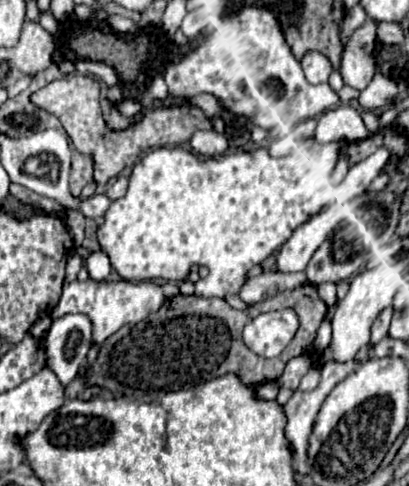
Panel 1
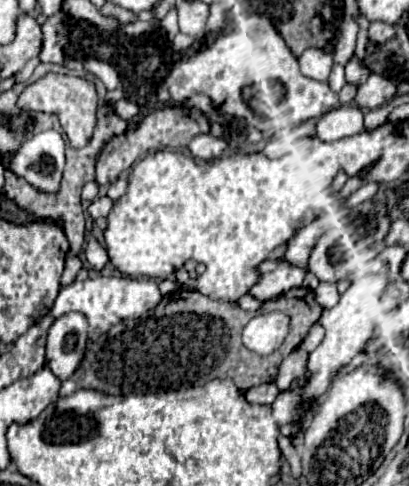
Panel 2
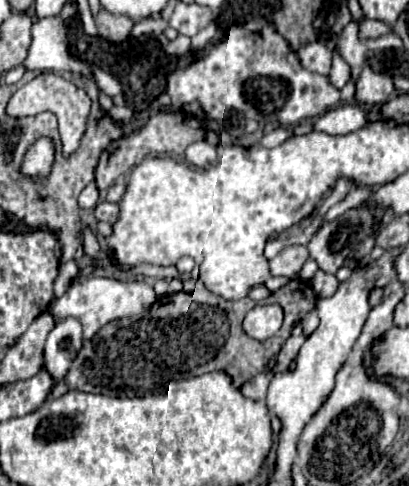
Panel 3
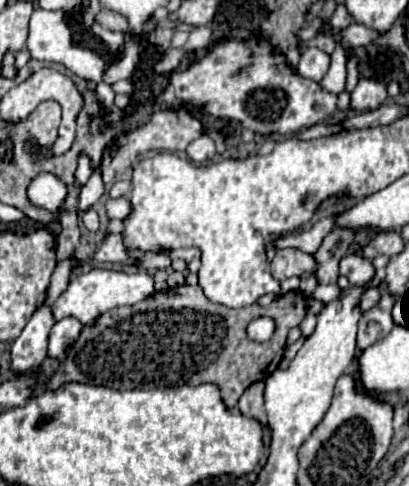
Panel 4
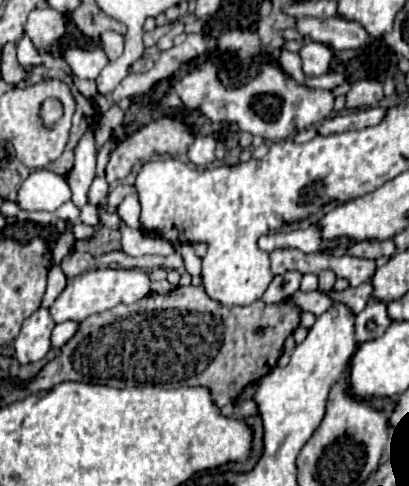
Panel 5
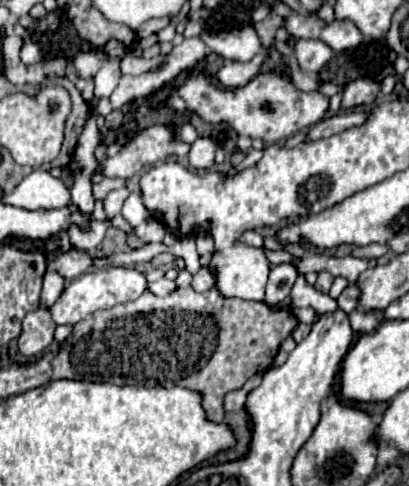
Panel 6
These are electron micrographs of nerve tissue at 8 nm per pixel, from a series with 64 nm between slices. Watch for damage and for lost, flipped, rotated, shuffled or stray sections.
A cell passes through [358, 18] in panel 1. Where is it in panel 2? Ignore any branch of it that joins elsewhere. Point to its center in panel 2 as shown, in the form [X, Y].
[344, 48]

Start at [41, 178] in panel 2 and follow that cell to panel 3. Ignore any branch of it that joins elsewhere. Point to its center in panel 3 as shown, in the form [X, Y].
[39, 161]

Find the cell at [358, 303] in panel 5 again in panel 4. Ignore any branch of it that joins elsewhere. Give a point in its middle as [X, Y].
[370, 299]

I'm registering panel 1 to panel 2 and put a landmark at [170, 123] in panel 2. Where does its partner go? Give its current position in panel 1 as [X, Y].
[171, 124]

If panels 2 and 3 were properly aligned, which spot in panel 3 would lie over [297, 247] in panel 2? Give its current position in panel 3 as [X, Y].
[296, 236]

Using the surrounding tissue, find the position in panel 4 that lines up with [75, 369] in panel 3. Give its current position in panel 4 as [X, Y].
[76, 362]

